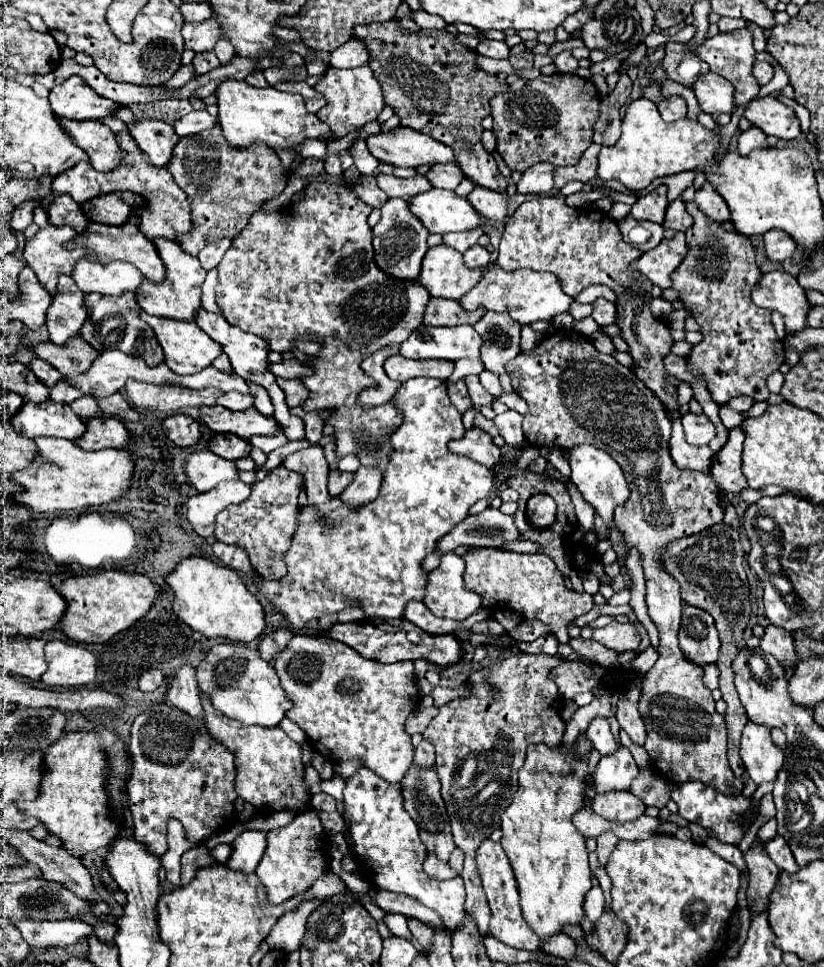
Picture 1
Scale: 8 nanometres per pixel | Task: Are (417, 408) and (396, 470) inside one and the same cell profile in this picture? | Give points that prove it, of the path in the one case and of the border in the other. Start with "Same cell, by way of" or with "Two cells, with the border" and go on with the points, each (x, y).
Same cell, by way of (413, 460)

